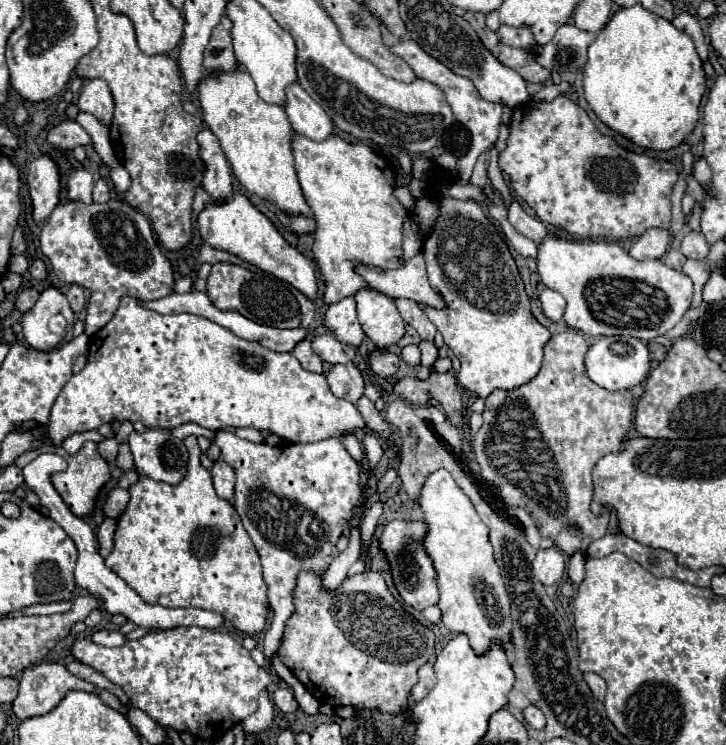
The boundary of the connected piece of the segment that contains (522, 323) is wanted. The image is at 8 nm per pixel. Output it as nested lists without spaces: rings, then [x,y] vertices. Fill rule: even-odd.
[[[441,198],[441,216],[437,218],[433,232],[431,232],[431,234],[427,236],[427,240],[423,242],[423,256],[425,256],[425,262],[427,262],[429,282],[431,282],[433,290],[437,290],[437,292],[443,296],[443,300],[447,302],[447,308],[445,308],[445,310],[435,310],[435,308],[427,308],[427,306],[423,306],[423,304],[421,304],[421,308],[427,312],[429,320],[437,326],[437,330],[443,334],[445,344],[447,344],[447,346],[455,352],[455,356],[461,360],[461,370],[459,370],[459,376],[457,376],[459,384],[461,384],[465,390],[477,394],[479,398],[487,398],[493,390],[515,390],[515,388],[519,388],[519,386],[531,382],[531,380],[537,376],[539,368],[541,368],[543,348],[545,348],[545,344],[551,340],[551,332],[549,332],[545,326],[541,326],[541,324],[537,322],[537,318],[531,314],[531,304],[529,304],[529,298],[527,298],[527,294],[525,294],[523,282],[521,282],[521,278],[519,278],[519,270],[517,270],[517,266],[515,266],[515,260],[511,258],[509,248],[507,248],[505,240],[499,236],[497,228],[495,228],[495,226],[489,222],[489,218],[485,216],[483,208],[481,208],[479,204],[475,204],[473,200],[451,200],[451,198]]]

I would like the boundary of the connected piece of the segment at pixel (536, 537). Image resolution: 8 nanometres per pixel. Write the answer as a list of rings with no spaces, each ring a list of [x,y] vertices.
[[[522,526],[521,529],[527,542],[529,542],[531,546],[533,546],[537,551],[539,551],[540,550],[539,544],[541,541],[541,537],[540,537],[540,533],[537,527],[536,526],[529,526],[529,527]]]

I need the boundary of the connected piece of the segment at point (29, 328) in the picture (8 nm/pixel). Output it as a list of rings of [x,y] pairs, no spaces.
[[[47,286],[39,294],[37,304],[23,314],[23,336],[31,348],[51,350],[63,342],[73,322],[75,314],[67,296],[59,288]]]

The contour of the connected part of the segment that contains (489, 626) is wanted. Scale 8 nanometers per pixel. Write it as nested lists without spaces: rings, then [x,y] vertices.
[[[437,470],[427,478],[419,498],[419,508],[429,526],[425,548],[437,570],[441,592],[437,606],[443,612],[443,624],[455,634],[465,634],[477,654],[485,654],[493,640],[499,640],[505,650],[511,644],[513,620],[507,590],[499,566],[493,560],[493,548],[487,536],[489,528],[447,470]]]

